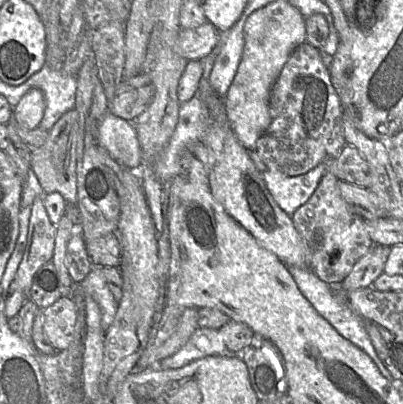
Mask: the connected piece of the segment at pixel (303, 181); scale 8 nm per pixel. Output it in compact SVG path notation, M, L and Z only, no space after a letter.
M324 162L299 176L287 176L270 170L261 174L276 204L291 217L311 198L327 169L328 164Z

